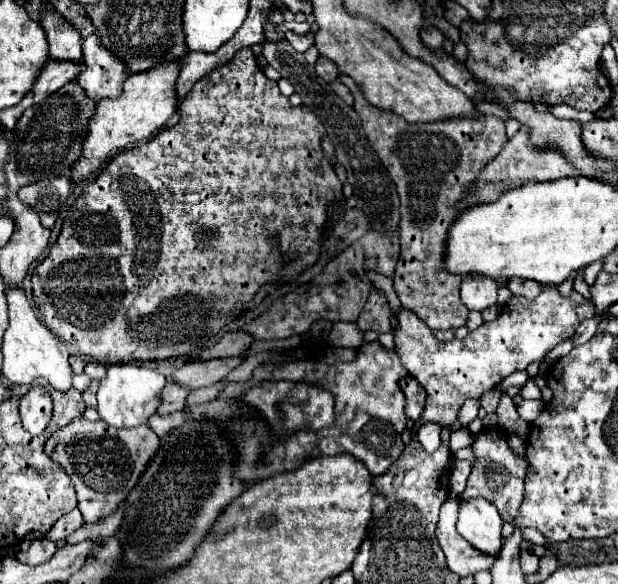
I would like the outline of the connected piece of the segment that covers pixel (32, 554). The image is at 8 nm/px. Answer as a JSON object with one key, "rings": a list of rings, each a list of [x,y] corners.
{"rings":[[[43,538],[41,540],[33,540],[29,550],[25,552],[25,560],[21,560],[21,562],[27,562],[29,566],[39,566],[43,562],[49,562],[53,558],[55,550],[57,548],[55,548],[53,542],[47,542]]]}

